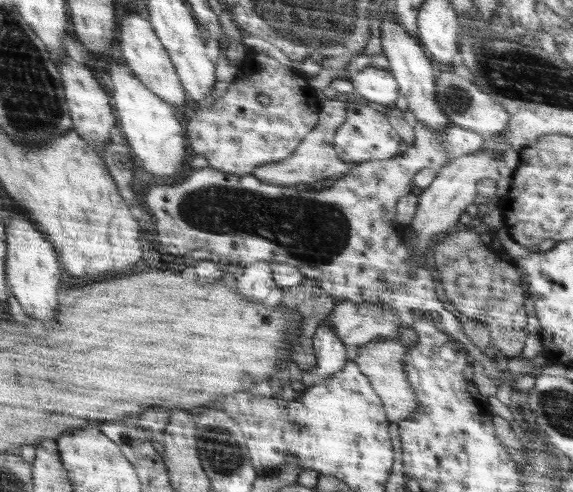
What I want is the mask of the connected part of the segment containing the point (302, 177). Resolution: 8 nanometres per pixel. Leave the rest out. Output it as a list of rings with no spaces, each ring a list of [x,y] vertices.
[[[326,99],[323,102],[318,126],[313,128],[306,138],[302,140],[301,146],[285,160],[255,167],[251,175],[259,178],[261,181],[267,181],[271,184],[284,184],[285,186],[293,186],[294,184],[307,186],[310,183],[318,184],[326,179],[336,181],[339,180],[339,178],[343,178],[343,176],[347,176],[349,169],[352,167],[352,163],[343,162],[335,152],[333,144],[336,130],[342,125],[342,122],[345,121],[346,116],[345,102]]]

